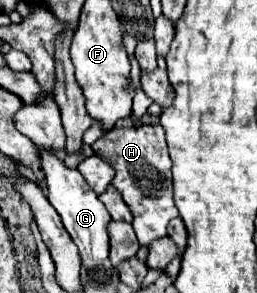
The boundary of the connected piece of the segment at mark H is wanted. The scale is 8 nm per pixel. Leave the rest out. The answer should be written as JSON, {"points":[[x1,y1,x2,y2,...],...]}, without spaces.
{"points":[[143,124,139,128,113,128,109,134,99,138,93,146,95,154,115,168,115,180,111,182,127,202,133,214,133,228,141,246,149,248,157,238,167,236,167,224,179,216,173,202,173,180,171,180,171,158,167,152,167,140,161,124]]}

